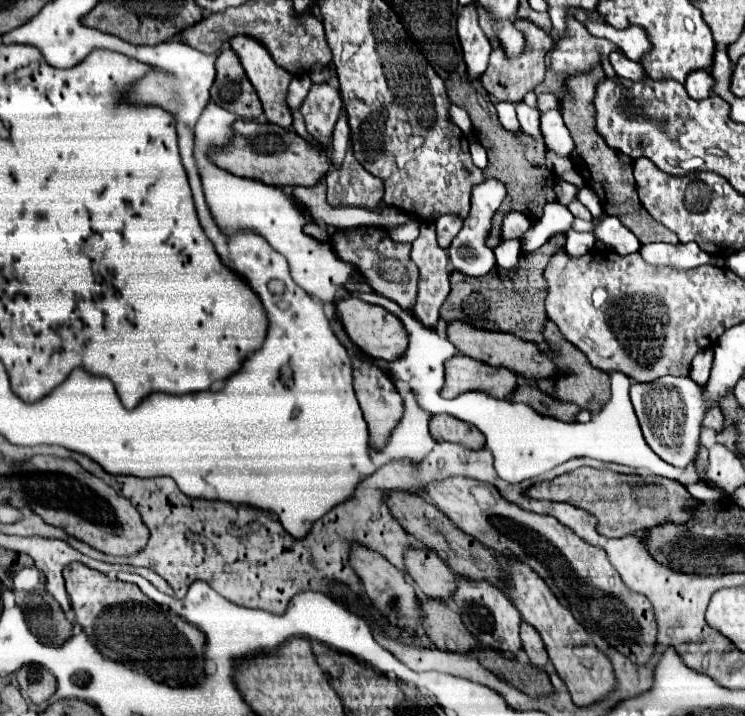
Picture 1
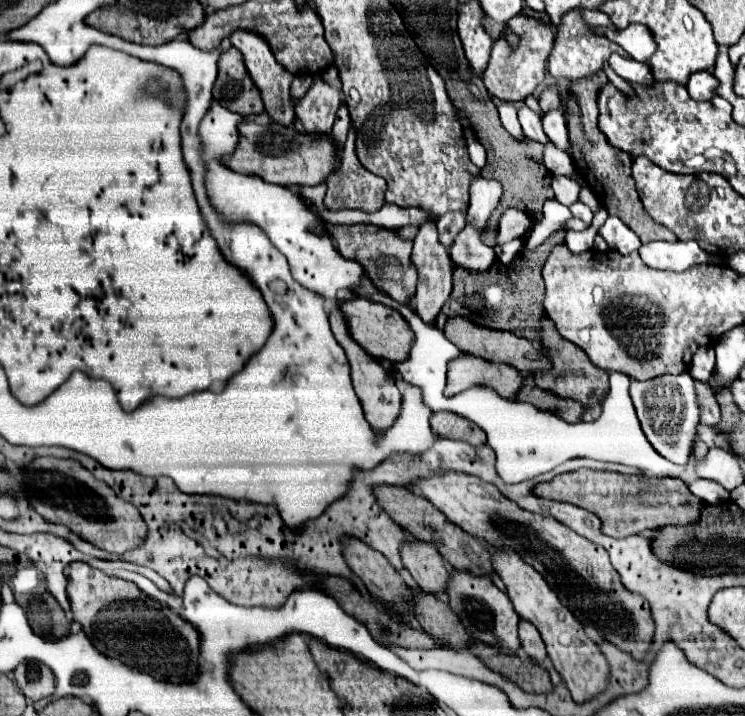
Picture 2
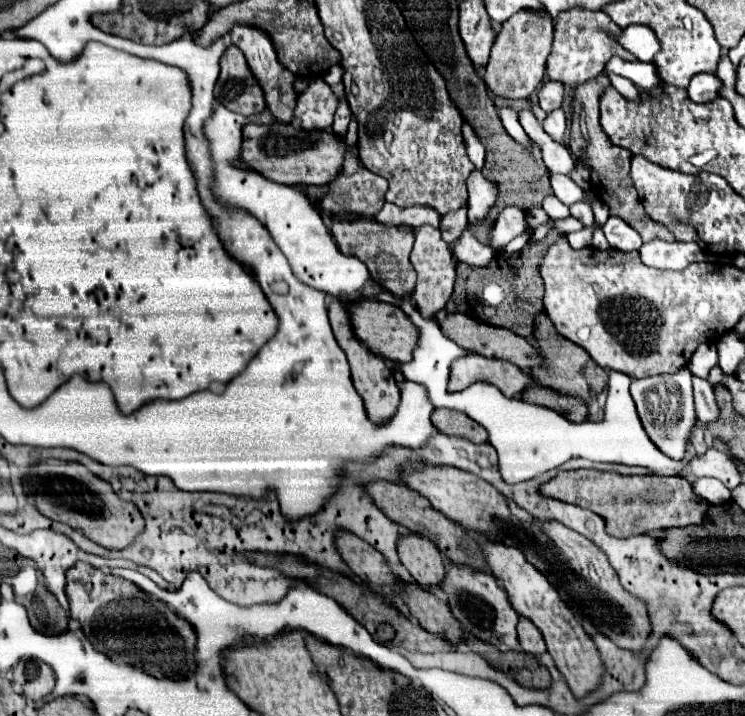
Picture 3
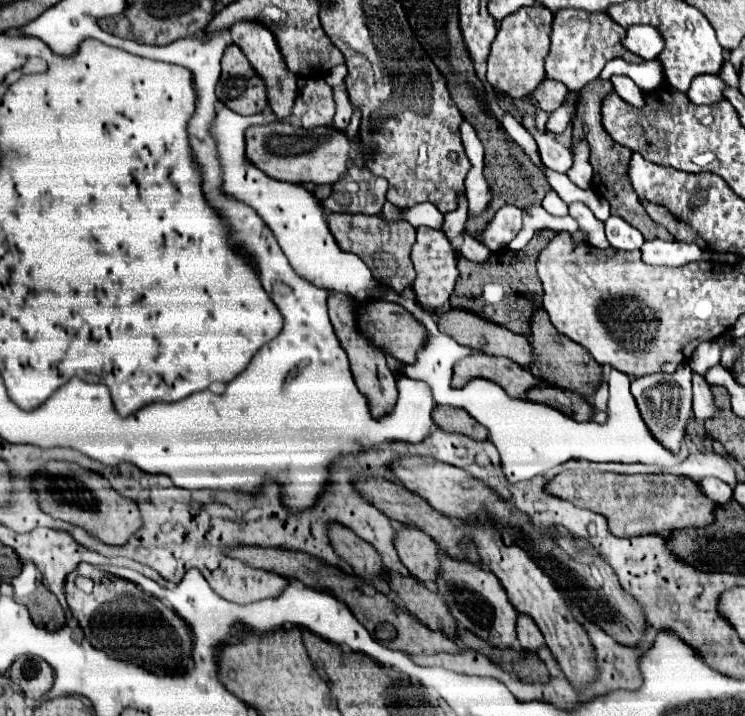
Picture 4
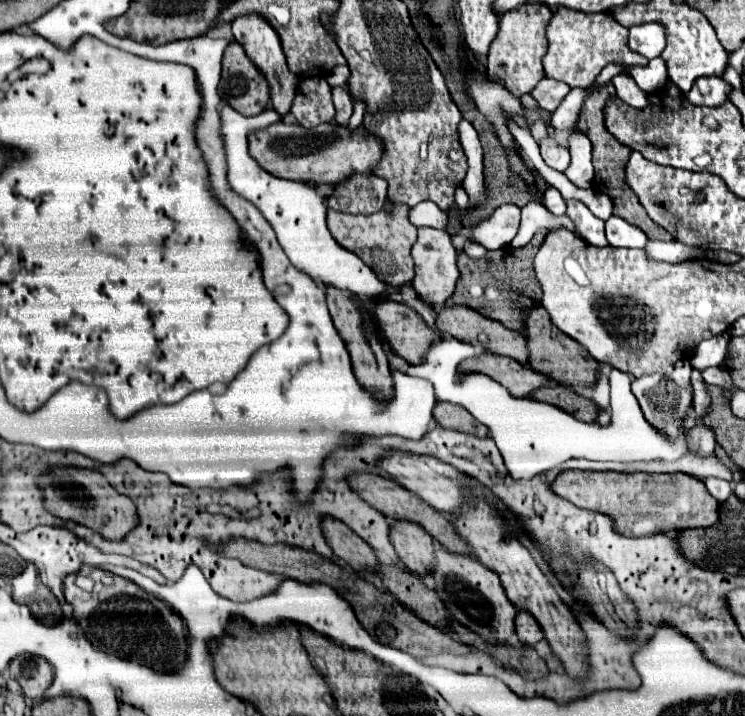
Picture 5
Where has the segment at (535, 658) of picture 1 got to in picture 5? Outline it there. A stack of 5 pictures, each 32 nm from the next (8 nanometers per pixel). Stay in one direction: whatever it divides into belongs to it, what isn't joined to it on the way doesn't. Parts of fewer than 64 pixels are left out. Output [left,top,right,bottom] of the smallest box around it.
[516,610,544,646]

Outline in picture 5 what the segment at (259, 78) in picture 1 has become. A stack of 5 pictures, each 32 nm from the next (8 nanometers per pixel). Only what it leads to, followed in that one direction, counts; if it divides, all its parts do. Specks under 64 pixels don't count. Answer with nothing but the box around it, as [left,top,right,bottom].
[232,14,298,116]

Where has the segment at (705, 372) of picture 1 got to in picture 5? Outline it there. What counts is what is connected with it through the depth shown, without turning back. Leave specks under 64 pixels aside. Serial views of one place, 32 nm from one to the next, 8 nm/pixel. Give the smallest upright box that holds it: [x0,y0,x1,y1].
[690,332,728,370]

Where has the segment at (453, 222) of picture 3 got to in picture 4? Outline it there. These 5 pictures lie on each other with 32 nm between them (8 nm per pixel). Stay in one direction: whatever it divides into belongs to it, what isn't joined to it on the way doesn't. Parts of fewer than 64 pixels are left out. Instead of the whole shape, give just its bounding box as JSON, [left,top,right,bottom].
[442,194,468,240]

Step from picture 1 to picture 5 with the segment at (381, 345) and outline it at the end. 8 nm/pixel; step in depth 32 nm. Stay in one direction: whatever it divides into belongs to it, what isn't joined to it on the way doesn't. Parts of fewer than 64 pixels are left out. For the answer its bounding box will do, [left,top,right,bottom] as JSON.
[374,300,440,364]

